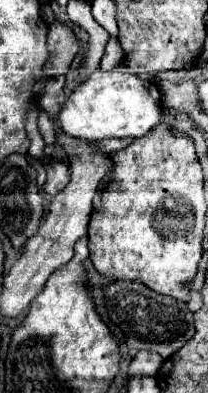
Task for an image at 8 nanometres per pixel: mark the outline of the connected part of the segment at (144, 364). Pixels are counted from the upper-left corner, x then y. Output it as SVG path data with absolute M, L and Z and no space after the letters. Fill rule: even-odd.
M141 351L135 355L135 359L131 361L131 367L129 367L129 375L155 375L161 367L163 359L159 355L153 355L153 353L147 353L147 351Z

